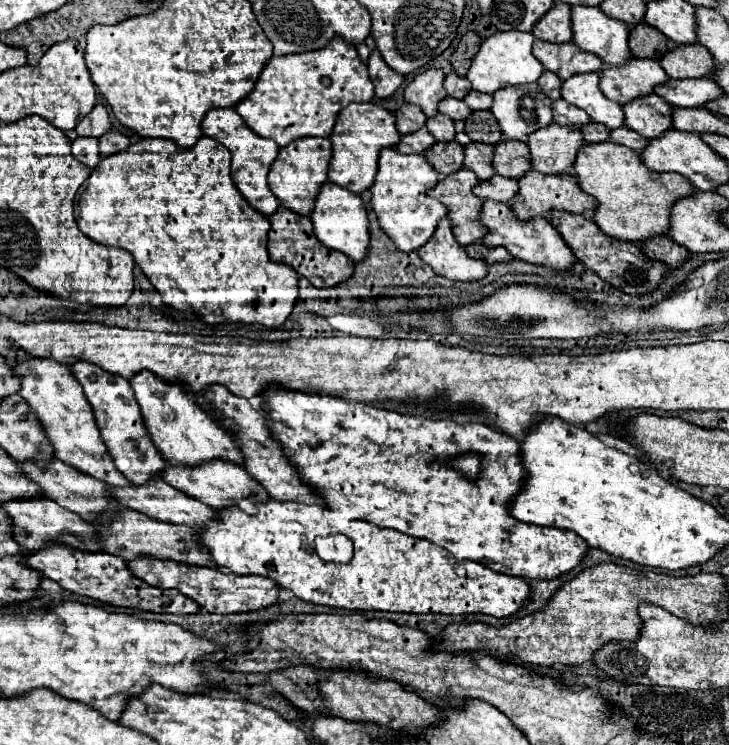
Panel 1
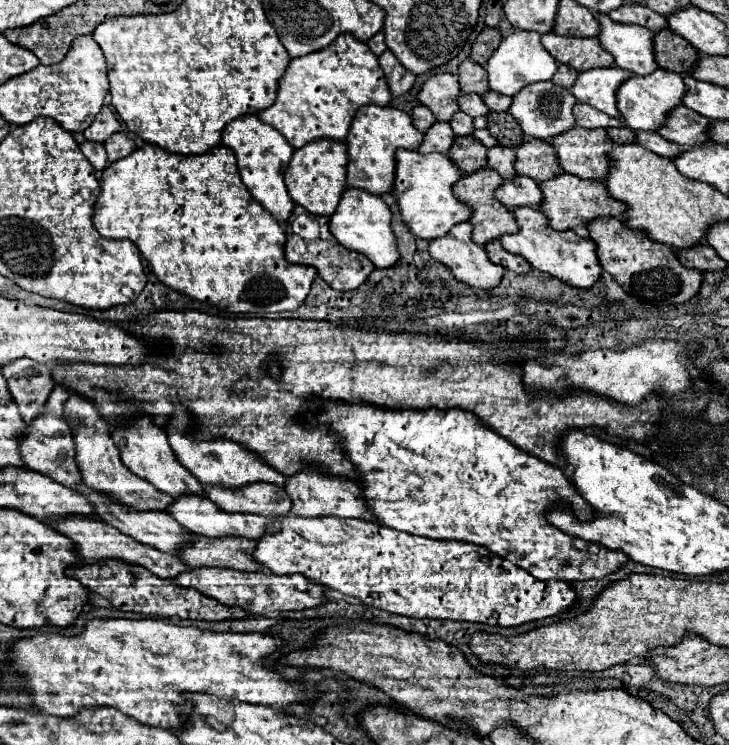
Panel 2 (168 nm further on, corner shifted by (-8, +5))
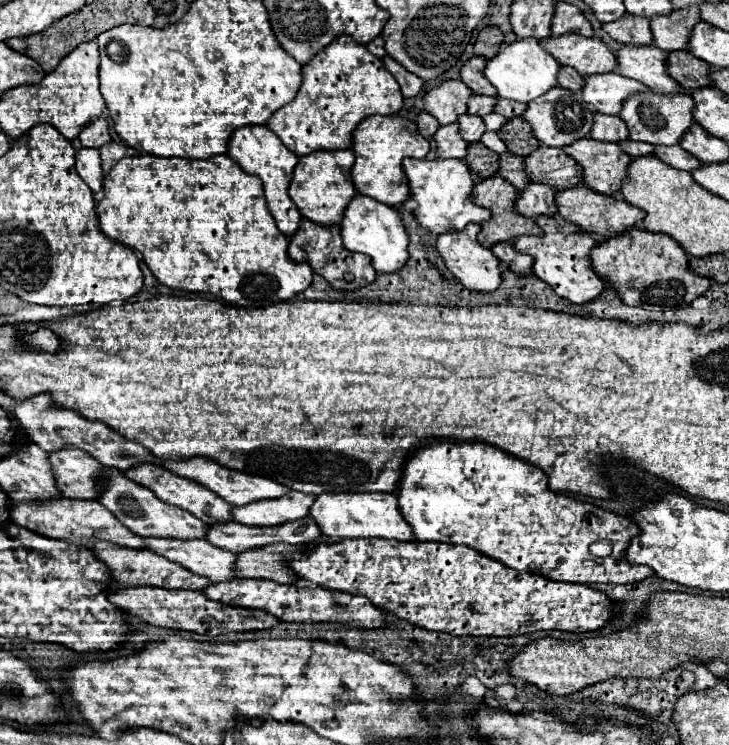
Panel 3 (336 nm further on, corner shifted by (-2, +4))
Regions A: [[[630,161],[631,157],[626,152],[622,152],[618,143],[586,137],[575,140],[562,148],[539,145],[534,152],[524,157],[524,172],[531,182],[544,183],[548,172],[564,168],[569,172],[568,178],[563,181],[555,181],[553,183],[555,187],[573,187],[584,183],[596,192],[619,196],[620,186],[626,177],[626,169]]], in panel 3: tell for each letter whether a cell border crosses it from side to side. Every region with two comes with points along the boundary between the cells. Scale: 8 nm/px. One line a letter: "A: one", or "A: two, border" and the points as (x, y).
A: two, border (561, 150), (567, 153), (577, 164), (583, 182)

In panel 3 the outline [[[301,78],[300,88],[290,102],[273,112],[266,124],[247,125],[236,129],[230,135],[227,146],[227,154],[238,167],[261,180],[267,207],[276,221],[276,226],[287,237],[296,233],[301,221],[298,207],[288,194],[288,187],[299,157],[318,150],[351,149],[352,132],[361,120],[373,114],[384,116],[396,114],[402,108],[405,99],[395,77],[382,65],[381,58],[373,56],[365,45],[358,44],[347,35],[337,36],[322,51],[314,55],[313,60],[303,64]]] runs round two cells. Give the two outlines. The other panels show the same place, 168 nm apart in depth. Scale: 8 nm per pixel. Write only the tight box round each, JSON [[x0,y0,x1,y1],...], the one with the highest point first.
[[265,35,405,157],[227,124,301,237]]

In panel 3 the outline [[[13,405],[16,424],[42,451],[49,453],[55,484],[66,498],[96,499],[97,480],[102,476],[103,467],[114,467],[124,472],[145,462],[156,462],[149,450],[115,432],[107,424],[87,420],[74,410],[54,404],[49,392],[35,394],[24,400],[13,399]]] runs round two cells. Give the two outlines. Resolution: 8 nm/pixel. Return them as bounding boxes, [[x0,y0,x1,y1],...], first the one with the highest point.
[[13,392,156,472],[49,447,103,500]]

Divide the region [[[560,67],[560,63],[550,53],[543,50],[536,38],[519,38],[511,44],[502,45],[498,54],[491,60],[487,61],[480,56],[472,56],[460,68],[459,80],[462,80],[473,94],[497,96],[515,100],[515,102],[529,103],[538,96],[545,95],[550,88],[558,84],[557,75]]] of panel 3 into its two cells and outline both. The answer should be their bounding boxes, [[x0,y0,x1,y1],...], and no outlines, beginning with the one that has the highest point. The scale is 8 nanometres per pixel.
[[483,37,560,103],[460,56,497,96]]

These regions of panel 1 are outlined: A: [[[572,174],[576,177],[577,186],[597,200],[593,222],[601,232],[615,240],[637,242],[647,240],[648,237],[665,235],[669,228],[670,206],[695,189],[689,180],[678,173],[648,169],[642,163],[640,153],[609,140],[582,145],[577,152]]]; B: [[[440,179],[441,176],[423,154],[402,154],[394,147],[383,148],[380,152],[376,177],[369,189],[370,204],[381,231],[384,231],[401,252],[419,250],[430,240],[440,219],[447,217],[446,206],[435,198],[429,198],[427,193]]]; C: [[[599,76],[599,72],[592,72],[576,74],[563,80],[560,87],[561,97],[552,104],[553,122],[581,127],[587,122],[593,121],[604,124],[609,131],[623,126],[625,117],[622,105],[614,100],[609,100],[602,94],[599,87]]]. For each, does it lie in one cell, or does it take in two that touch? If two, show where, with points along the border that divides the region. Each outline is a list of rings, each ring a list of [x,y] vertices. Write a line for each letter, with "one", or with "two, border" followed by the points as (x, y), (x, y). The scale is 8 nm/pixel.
A: one
B: one
C: two, border (560, 97), (579, 107), (591, 120)

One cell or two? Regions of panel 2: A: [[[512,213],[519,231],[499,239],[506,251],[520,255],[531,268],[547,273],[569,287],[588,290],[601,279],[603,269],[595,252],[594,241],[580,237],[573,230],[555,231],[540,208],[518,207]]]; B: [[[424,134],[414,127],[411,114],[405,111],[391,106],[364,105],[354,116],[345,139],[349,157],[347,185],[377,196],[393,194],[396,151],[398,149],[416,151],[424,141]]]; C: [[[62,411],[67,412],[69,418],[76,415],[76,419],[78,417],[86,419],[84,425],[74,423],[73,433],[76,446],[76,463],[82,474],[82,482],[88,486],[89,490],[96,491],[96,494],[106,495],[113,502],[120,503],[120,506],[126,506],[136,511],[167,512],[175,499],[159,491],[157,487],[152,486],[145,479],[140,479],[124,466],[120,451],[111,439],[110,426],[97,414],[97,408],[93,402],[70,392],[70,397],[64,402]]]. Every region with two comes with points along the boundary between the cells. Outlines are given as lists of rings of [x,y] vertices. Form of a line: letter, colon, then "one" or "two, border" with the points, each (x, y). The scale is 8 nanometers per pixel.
A: one
B: one
C: one

